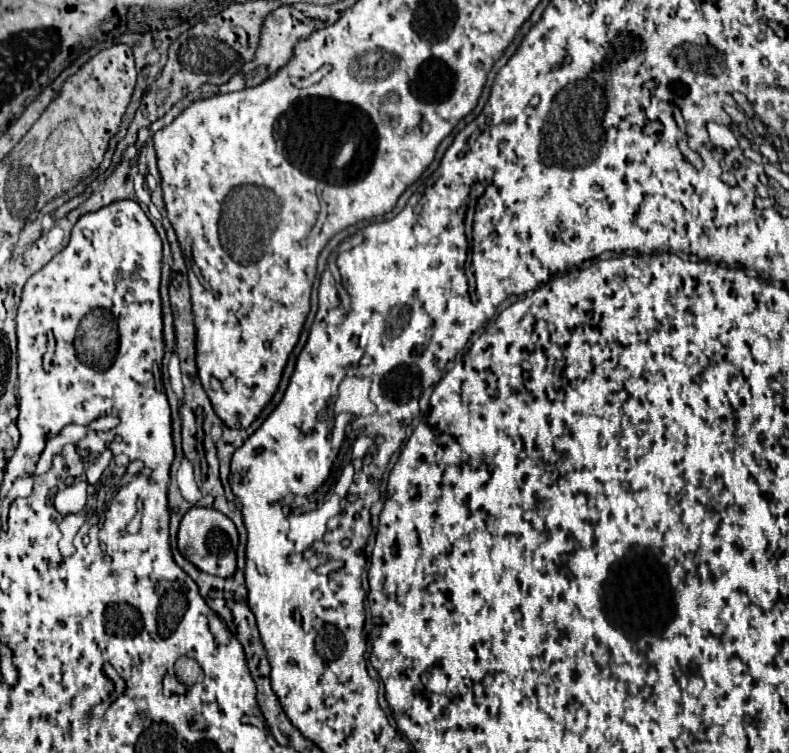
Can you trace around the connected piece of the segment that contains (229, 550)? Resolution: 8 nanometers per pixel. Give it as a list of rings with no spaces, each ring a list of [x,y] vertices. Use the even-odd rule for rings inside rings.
[[[193,506],[181,520],[177,532],[177,548],[199,570],[215,576],[231,576],[235,572],[235,550],[239,544],[235,524],[221,512],[213,508]]]

